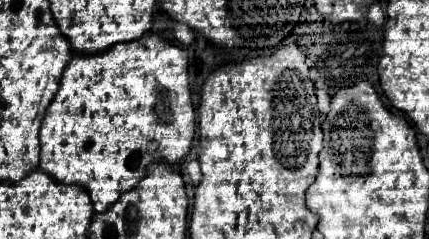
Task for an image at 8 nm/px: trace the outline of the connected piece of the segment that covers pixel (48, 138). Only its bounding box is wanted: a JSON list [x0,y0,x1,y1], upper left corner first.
[40,33,196,213]

